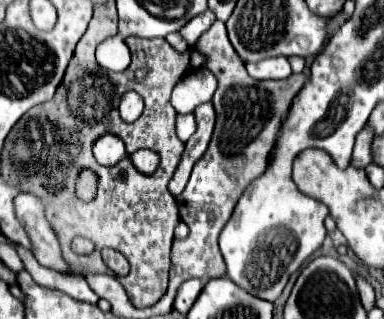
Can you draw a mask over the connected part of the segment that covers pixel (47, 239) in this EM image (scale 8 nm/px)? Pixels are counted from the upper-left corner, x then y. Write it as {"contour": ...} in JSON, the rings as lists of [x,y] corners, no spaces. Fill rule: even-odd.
{"contour":[[[19,194],[15,198],[15,210],[19,220],[23,220],[23,228],[27,228],[27,234],[31,236],[31,242],[35,244],[35,258],[41,266],[53,268],[57,272],[69,274],[71,268],[61,256],[61,248],[57,234],[53,226],[49,224],[45,216],[45,204],[33,194]]]}

